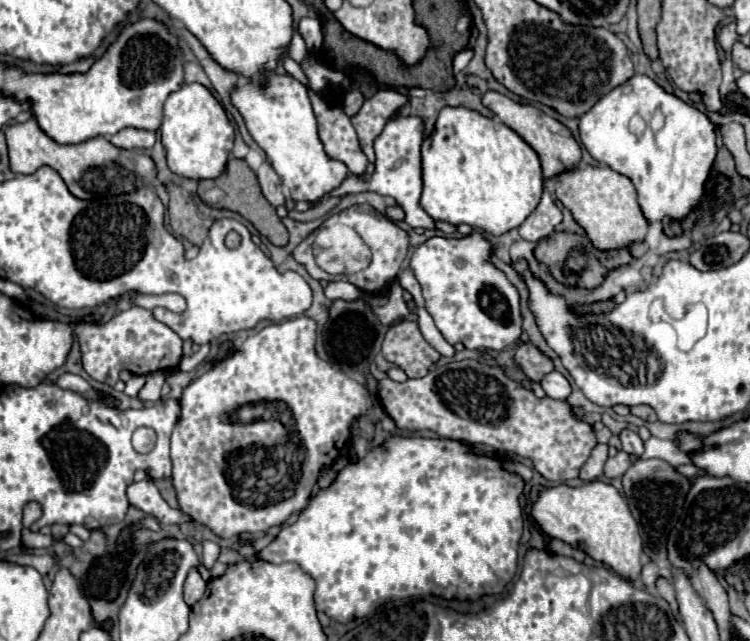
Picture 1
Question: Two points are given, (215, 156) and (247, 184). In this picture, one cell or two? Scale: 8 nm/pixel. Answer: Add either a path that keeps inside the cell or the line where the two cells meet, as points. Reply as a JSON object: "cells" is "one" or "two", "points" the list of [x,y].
{"cells":"two","points":[[198,181],[206,179],[215,179],[217,178],[217,176],[220,176],[225,171],[228,159],[231,156]]}

